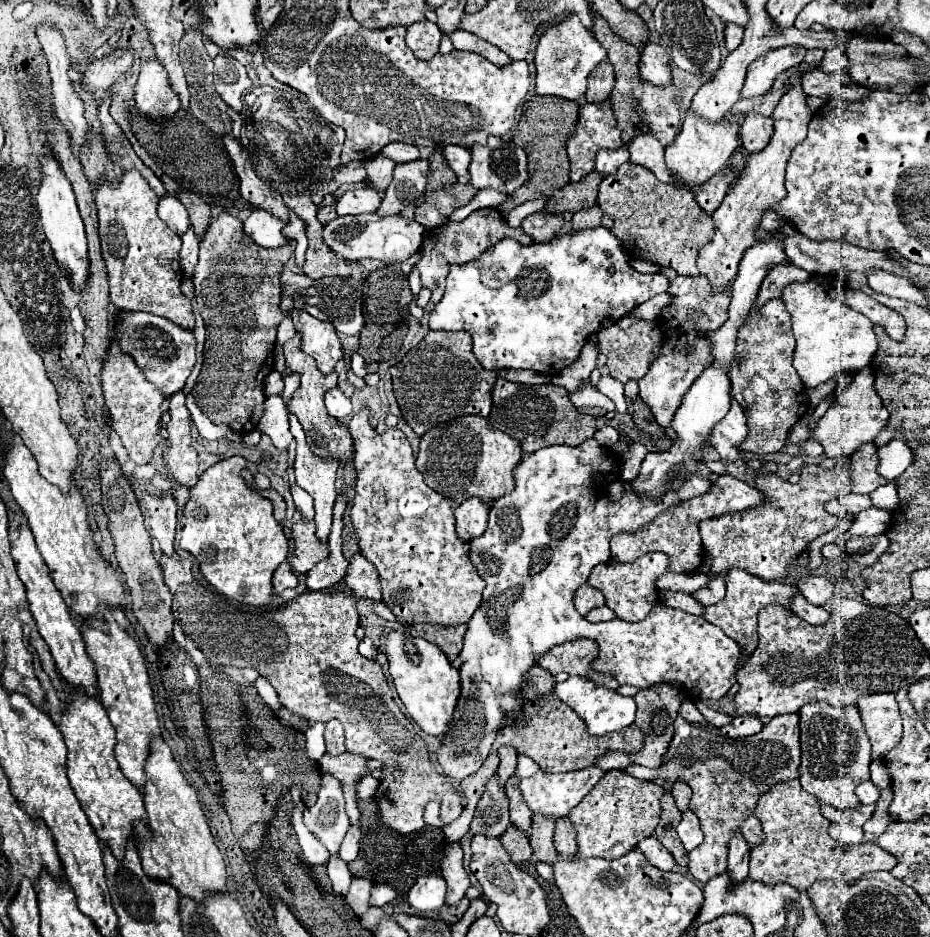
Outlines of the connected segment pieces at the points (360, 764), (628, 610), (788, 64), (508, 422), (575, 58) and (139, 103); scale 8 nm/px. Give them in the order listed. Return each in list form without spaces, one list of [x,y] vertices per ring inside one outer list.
[[[347,751],[343,754],[325,754],[321,760],[319,760],[319,766],[322,771],[333,774],[337,780],[343,782],[343,794],[345,798],[345,808],[347,808],[347,815],[351,824],[359,824],[359,818],[361,818],[361,812],[357,808],[357,797],[353,784],[365,776],[365,774],[373,774],[377,780],[381,778],[381,770],[373,770],[373,772],[367,772],[365,768],[365,758],[361,755],[351,754]]]
[[[651,552],[641,556],[639,560],[631,564],[621,564],[615,560],[607,560],[593,568],[587,584],[601,590],[605,596],[605,604],[617,614],[619,620],[625,622],[641,622],[649,612],[653,612],[653,604],[659,604],[659,588],[657,588],[657,578],[669,572],[669,556],[661,552]]]
[[[785,46],[779,50],[771,50],[765,56],[759,56],[747,70],[747,78],[741,90],[741,98],[755,98],[769,92],[777,74],[799,66],[805,56],[805,48],[801,46]]]
[[[497,378],[493,388],[493,408],[489,414],[489,424],[495,430],[501,430],[521,442],[523,452],[537,452],[541,448],[553,444],[567,444],[579,446],[583,440],[591,438],[597,430],[595,426],[597,416],[579,412],[569,400],[569,394],[563,386],[557,384],[539,384],[539,386],[525,386],[515,384],[505,378]]]
[[[577,16],[549,28],[541,38],[535,52],[537,84],[535,92],[541,96],[559,96],[565,100],[581,100],[585,96],[585,80],[589,72],[607,58],[607,52],[593,38],[593,34],[579,22]]]
[[[149,60],[141,66],[141,74],[135,84],[135,108],[141,116],[151,120],[171,118],[181,108],[177,94],[169,86],[167,72],[157,60]]]

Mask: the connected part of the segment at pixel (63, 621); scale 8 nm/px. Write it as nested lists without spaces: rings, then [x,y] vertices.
[[[19,524],[19,538],[15,542],[11,542],[11,558],[17,566],[17,572],[19,572],[19,578],[23,580],[25,588],[27,588],[27,600],[29,600],[29,610],[33,614],[33,618],[37,620],[37,628],[39,628],[39,634],[43,636],[43,640],[47,642],[51,654],[53,654],[53,660],[57,664],[57,670],[59,674],[69,682],[69,684],[75,684],[75,686],[81,686],[89,692],[89,696],[95,696],[97,694],[97,680],[95,680],[95,668],[93,668],[93,662],[89,660],[87,652],[85,652],[85,644],[83,644],[83,638],[81,638],[81,632],[79,632],[79,624],[77,620],[71,616],[69,608],[65,606],[65,600],[61,596],[61,592],[57,592],[53,580],[51,580],[51,572],[45,564],[45,560],[41,558],[37,546],[35,546],[35,540],[33,540],[33,534],[31,534],[31,528],[27,524]]]

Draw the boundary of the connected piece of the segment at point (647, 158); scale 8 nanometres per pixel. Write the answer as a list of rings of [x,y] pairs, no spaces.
[[[651,134],[635,136],[633,140],[629,140],[627,150],[629,150],[629,162],[649,168],[659,182],[673,184],[673,176],[669,176],[669,170],[663,160],[665,148]]]

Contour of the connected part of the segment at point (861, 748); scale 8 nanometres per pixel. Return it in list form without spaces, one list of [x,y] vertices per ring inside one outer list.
[[[811,700],[803,704],[799,710],[799,728],[801,728],[801,786],[803,790],[815,794],[819,802],[835,806],[835,808],[859,808],[861,802],[855,796],[855,788],[869,778],[869,764],[871,764],[871,744],[863,730],[861,716],[856,704],[839,708]]]

